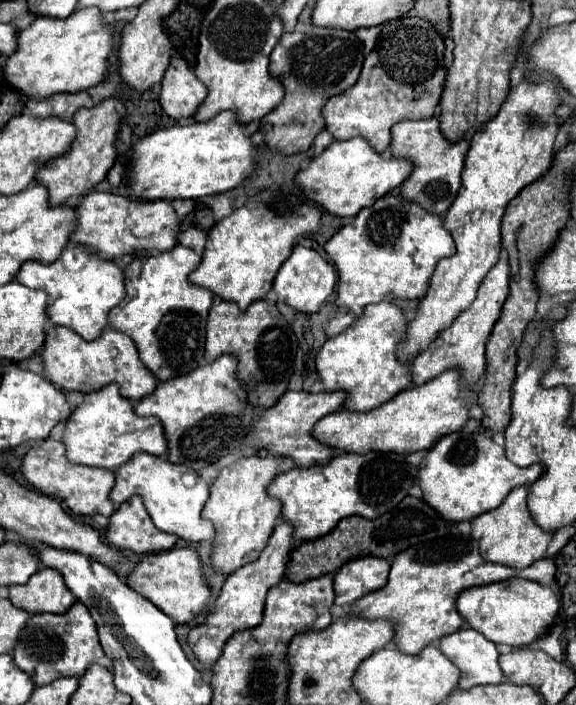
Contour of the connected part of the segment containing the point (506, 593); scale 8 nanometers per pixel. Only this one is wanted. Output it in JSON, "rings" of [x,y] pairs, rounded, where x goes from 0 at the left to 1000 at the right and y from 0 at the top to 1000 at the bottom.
{"rings":[[[887,818],[880,824],[814,833],[800,838],[790,852],[790,861],[818,892],[839,898],[856,912],[908,918],[936,906],[964,881],[970,870],[970,847],[939,827]]]}

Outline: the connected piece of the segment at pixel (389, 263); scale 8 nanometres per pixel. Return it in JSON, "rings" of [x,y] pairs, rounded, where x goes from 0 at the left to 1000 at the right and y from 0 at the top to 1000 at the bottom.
{"rings":[[[675,274],[595,319],[564,345],[564,359],[582,373],[589,390],[582,435],[623,450],[641,430],[734,424],[759,370],[783,365],[790,345],[773,328],[766,308],[700,285],[696,277]]]}

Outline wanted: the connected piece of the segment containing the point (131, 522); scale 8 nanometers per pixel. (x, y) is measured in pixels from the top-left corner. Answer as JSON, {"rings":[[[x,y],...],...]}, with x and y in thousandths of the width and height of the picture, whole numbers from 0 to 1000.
{"rings":[[[227,705],[200,722],[200,728],[189,733],[182,762],[193,773],[224,779],[231,784],[286,782],[307,767],[304,759],[290,759],[266,745],[245,705]]]}

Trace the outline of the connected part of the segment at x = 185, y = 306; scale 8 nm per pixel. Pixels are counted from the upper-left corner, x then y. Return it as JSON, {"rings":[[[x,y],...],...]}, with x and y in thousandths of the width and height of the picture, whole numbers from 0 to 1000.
{"rings":[[[304,350],[262,365],[234,365],[217,382],[217,424],[189,441],[189,464],[220,472],[238,489],[252,521],[276,538],[293,540],[356,515],[356,455],[370,418],[328,401],[328,387],[349,373],[349,362],[328,350]]]}

